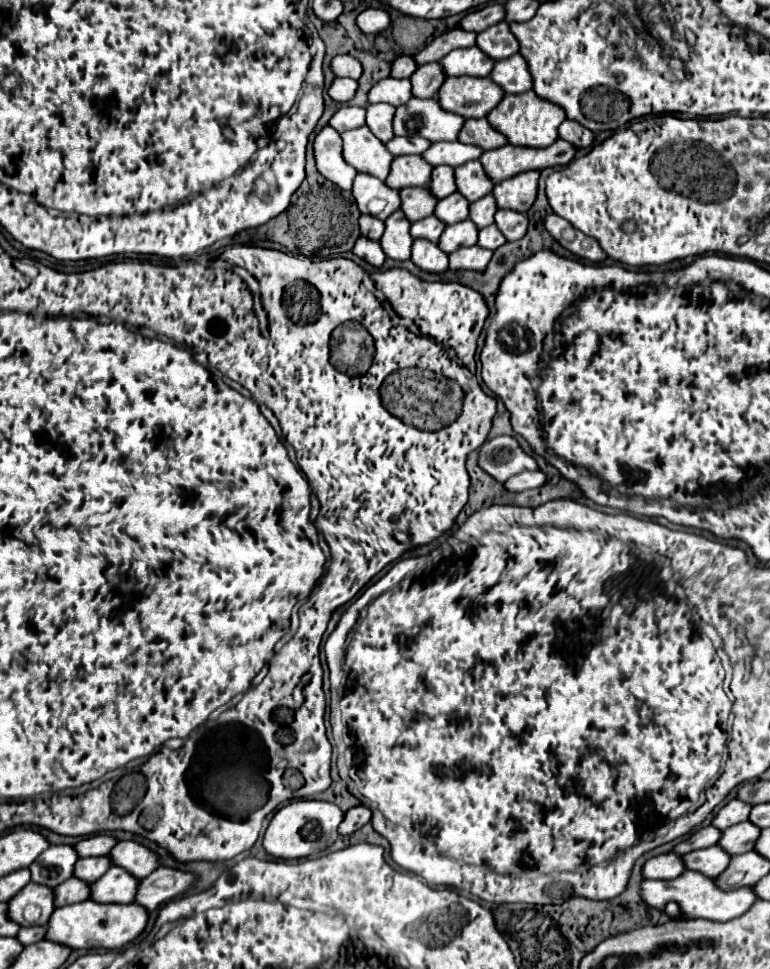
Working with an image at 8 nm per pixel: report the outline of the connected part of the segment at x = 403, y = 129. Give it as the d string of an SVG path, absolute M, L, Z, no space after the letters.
M411 98L407 104L399 106L393 118L395 136L421 136L431 142L457 140L463 128L463 118L445 112L437 100L417 100Z

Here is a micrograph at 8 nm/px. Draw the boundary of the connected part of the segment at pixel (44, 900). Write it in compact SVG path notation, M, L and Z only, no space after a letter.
M27 884L25 888L21 888L9 902L7 902L7 906L9 906L9 920L13 920L15 924L19 924L19 926L31 926L25 918L23 918L23 910L25 910L25 906L29 906L29 904L33 904L33 906L37 906L37 908L41 908L41 918L37 920L37 926L45 926L47 924L47 920L49 920L49 916L51 916L51 912L55 910L53 908L53 890L51 888L45 888L45 886L41 886L41 884Z

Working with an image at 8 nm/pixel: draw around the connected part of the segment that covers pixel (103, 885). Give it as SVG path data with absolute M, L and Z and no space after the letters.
M109 868L99 880L89 884L89 900L99 904L129 904L133 902L133 892L137 892L139 880L133 880L121 868Z

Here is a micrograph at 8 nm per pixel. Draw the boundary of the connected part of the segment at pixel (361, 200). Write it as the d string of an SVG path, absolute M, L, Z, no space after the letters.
M357 174L355 182L353 182L353 198L355 198L361 214L367 214L367 204L369 204L369 200L373 200L373 198L383 198L383 200L387 202L387 206L385 206L385 210L379 214L379 220L389 218L389 216L399 208L399 204L401 204L397 190L391 190L385 182L377 180L375 176L369 176L369 174Z

